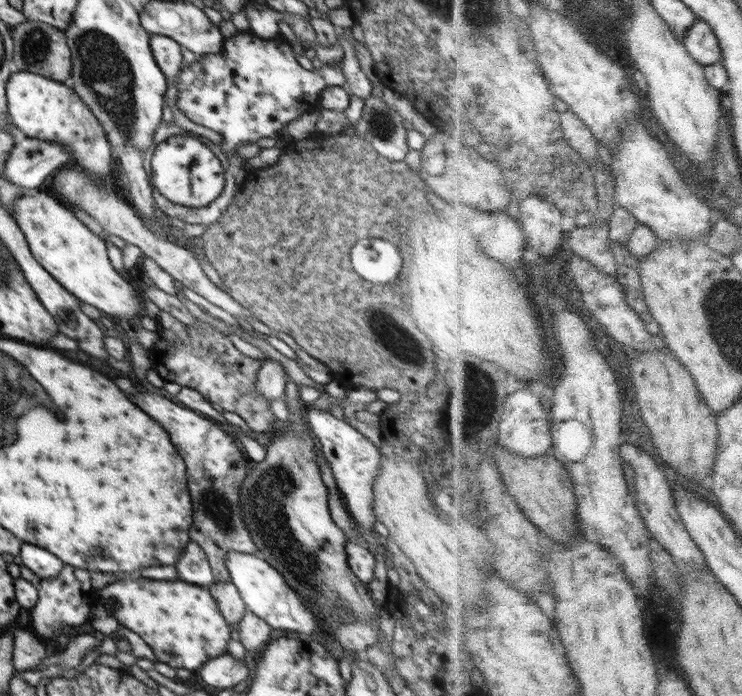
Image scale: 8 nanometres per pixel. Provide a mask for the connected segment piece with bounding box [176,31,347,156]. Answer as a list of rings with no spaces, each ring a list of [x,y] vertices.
[[[250,31],[236,32],[226,38],[219,54],[196,55],[197,62],[185,63],[179,73],[179,96],[177,106],[193,123],[213,130],[222,136],[221,144],[224,151],[238,155],[236,148],[254,144],[259,138],[280,137],[286,124],[297,120],[319,105],[320,94],[328,86],[347,88],[342,64],[324,65],[320,70],[306,70],[298,64],[288,37],[278,36],[277,39],[263,39]]]

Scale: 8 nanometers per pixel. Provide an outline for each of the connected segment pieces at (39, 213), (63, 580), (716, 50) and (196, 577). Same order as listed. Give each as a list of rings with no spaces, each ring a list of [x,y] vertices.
[[[28,191],[22,198],[18,198],[14,202],[13,216],[26,237],[33,257],[66,290],[77,296],[82,303],[88,303],[98,308],[103,316],[126,319],[132,324],[138,323],[140,316],[144,314],[140,290],[138,291],[130,285],[126,273],[119,273],[112,267],[105,242],[88,229],[66,204],[63,204],[51,192]]]
[[[64,565],[62,571],[58,572],[56,577],[42,579],[38,590],[39,598],[30,611],[31,623],[29,626],[30,630],[38,637],[52,637],[58,632],[62,632],[62,627],[80,626],[89,618],[91,612],[90,602],[92,602],[90,594],[94,594],[92,582],[90,582],[90,572]]]
[[[700,18],[683,39],[688,51],[701,63],[714,65],[724,62],[721,40],[712,25]]]
[[[190,542],[186,546],[176,568],[178,568],[178,574],[184,582],[200,584],[200,586],[208,586],[208,584],[214,582],[206,554],[196,542]]]

